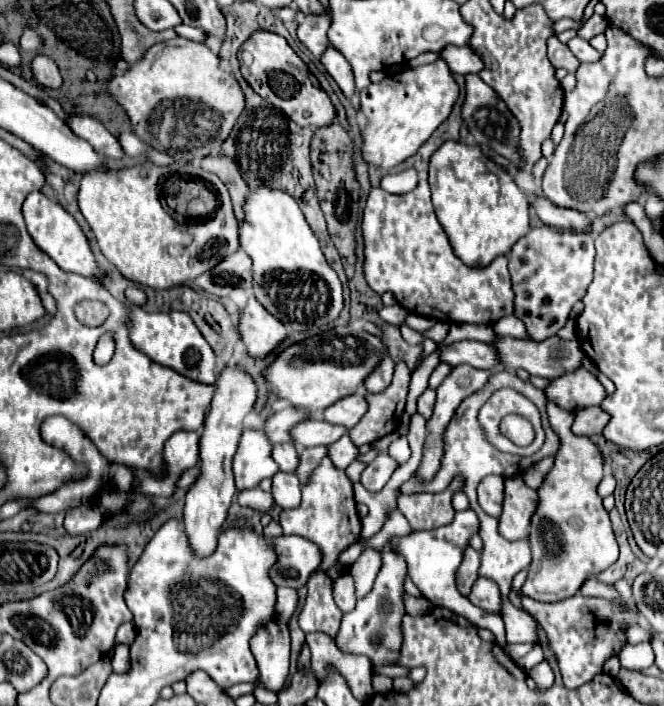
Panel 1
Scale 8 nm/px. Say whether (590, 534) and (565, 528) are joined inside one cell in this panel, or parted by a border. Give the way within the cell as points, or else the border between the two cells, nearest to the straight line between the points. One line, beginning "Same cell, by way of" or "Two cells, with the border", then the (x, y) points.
Same cell, by way of (577, 538)

